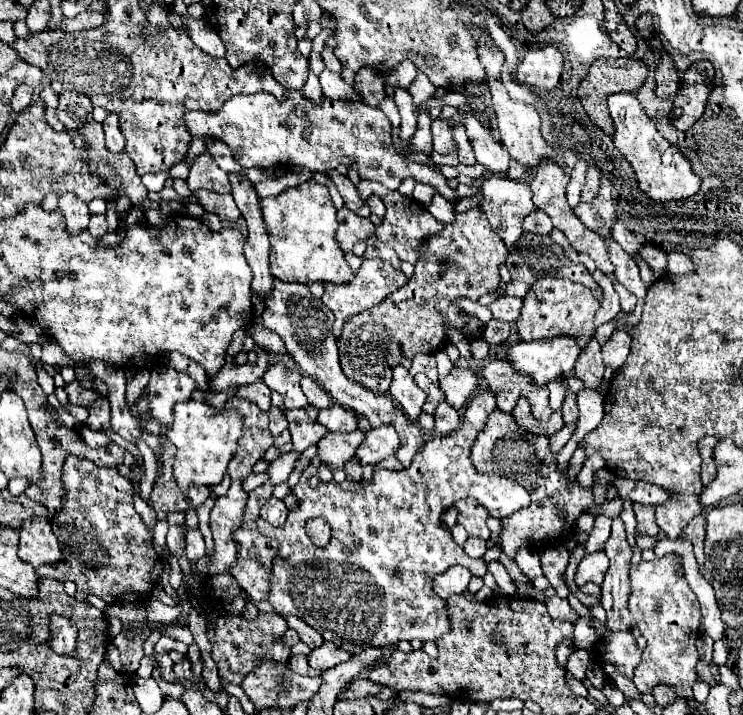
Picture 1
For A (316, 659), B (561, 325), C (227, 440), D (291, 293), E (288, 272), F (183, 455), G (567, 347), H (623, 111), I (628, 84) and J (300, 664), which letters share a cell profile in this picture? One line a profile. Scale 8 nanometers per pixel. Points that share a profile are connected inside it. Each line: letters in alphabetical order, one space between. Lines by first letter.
A
B
C F
D
E
G
H
I
J

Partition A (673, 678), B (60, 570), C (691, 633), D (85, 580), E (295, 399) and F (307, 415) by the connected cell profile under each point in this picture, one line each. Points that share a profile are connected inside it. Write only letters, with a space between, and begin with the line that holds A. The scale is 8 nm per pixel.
A C
B D
E
F

